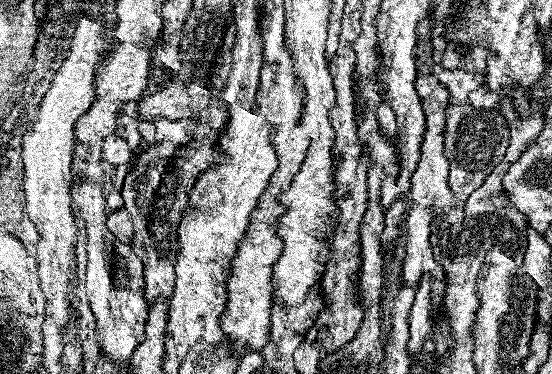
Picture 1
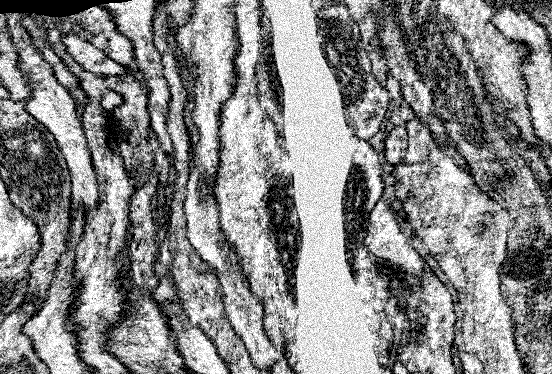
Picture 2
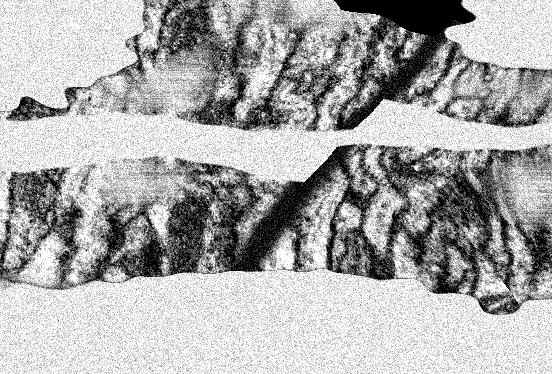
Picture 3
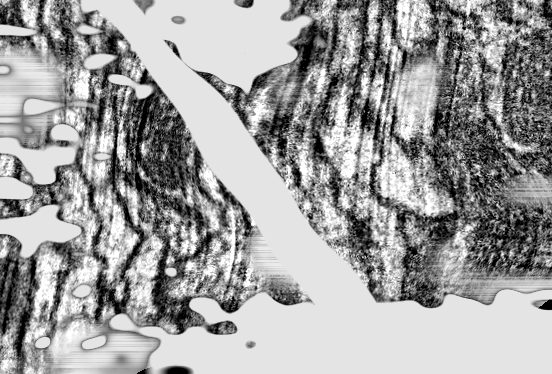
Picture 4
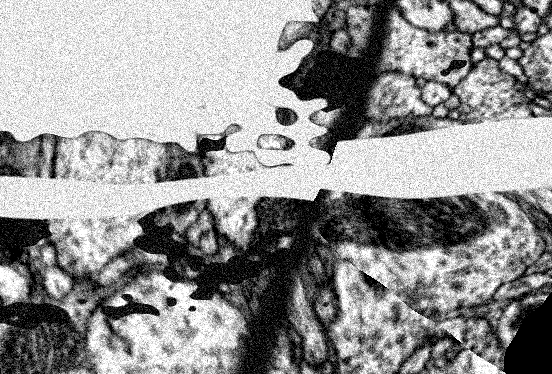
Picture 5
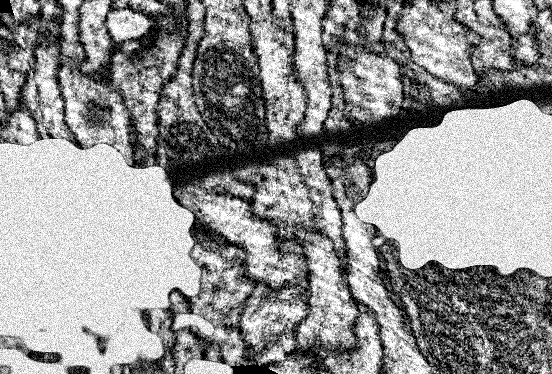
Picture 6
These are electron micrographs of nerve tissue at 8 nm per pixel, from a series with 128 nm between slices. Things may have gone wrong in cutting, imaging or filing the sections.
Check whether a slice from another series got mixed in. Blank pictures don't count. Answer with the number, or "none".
5

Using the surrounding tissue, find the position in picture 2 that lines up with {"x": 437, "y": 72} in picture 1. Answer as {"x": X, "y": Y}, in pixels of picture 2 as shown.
{"x": 46, "y": 93}

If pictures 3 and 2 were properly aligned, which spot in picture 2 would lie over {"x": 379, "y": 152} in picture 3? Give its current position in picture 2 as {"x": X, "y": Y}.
{"x": 62, "y": 150}

